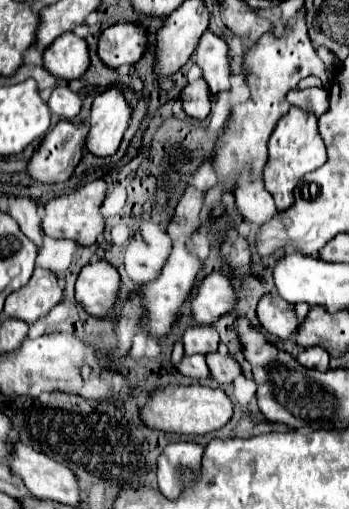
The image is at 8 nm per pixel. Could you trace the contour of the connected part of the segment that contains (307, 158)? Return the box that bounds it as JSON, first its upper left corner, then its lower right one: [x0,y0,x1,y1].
[265,107,327,211]

